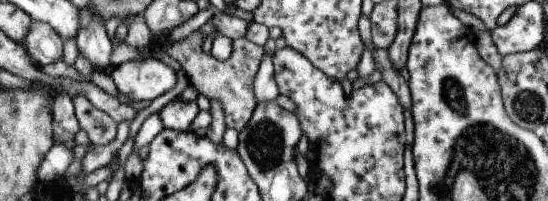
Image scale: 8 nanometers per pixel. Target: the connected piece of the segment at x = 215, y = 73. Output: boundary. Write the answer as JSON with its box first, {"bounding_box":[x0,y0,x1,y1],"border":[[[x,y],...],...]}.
{"bounding_box":[159,31,263,132],"border":[[[194,31],[176,43],[166,43],[165,39],[159,40],[161,51],[174,59],[186,74],[188,86],[203,95],[208,100],[216,99],[222,107],[223,123],[225,128],[240,132],[255,109],[256,101],[252,95],[253,78],[258,71],[263,57],[263,47],[250,43],[245,38],[239,38],[231,43],[230,57],[226,61],[217,61],[212,55],[206,55],[201,49],[202,40],[200,33]]]}

